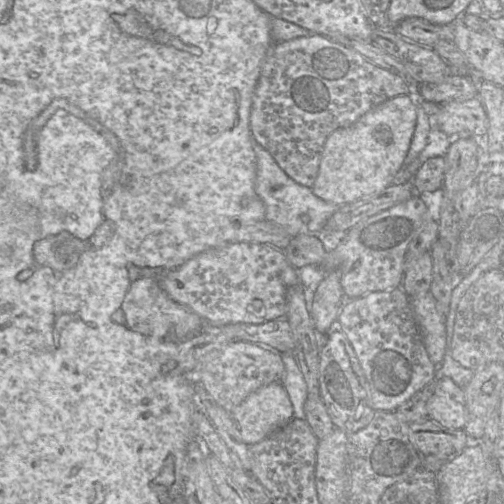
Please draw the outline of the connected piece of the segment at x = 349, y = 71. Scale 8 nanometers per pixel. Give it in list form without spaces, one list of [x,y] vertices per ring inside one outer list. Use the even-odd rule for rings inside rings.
[[[309,34],[306,36],[285,40],[280,42],[273,42],[264,57],[256,86],[254,89],[251,108],[250,108],[250,129],[255,142],[258,142],[265,150],[267,150],[280,168],[295,182],[300,185],[311,188],[316,180],[320,158],[324,143],[327,137],[336,129],[348,126],[357,121],[363,114],[368,112],[376,105],[398,95],[410,94],[410,84],[402,79],[397,74],[394,74],[384,68],[381,68],[355,50],[348,48],[334,40],[318,34]]]

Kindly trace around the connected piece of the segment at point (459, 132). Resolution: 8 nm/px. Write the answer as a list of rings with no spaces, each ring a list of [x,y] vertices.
[[[478,98],[463,102],[435,104],[419,101],[429,111],[432,124],[446,134],[454,137],[486,137],[488,117],[483,104]]]

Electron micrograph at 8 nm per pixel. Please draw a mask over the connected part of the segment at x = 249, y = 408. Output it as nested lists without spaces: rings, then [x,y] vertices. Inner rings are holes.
[[[282,383],[249,394],[231,413],[242,441],[256,444],[293,418],[293,405]]]

